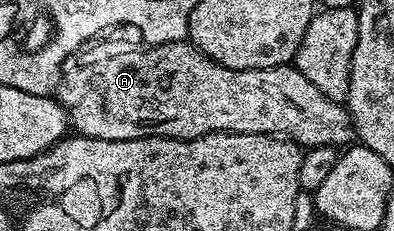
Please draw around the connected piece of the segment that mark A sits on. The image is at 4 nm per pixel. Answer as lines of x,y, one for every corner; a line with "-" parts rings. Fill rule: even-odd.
98,39
80,50
72,52
62,62
55,81
55,99
65,108
65,114
69,117
72,131
78,136
90,136
96,140
138,140
144,136
165,136
168,140
194,140
200,136
210,136
212,132
238,132
239,134
278,136
286,140
294,140
295,143
305,148
314,148
315,146
337,148
338,146
348,145
354,139
353,120
349,116
348,107
342,101
327,98
327,94
323,94
323,90
319,90
319,86
307,82
307,78
303,78
303,74
292,63
280,64
274,68
235,70
215,62
210,56
203,54
189,42
154,44
146,47
144,49
146,52
136,52
135,49
128,48
121,40
100,40

